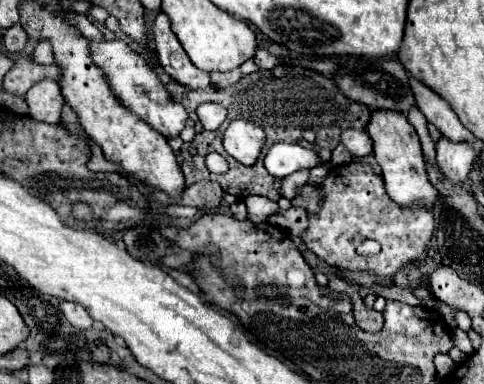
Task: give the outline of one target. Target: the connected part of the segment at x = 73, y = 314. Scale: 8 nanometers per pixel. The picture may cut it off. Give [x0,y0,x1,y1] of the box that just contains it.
[60,302,92,330]

